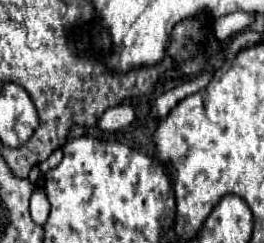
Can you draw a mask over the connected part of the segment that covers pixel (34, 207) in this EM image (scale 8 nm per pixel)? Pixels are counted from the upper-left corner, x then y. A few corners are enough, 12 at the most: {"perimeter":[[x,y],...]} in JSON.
{"perimeter":[[46,197],[30,199],[34,223],[44,225],[50,213]]}

